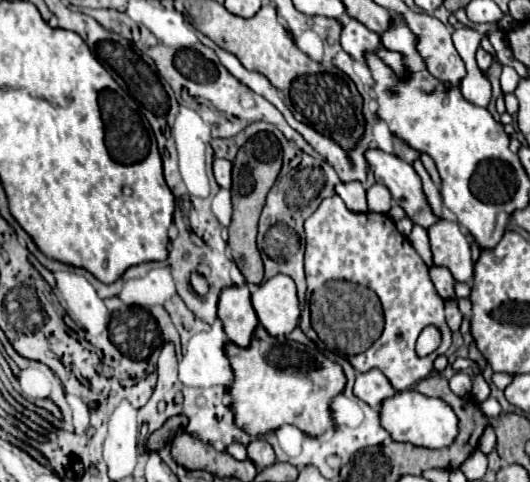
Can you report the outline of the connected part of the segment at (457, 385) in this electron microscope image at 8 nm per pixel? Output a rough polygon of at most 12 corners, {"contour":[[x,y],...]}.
{"contour":[[465,371],[451,377],[451,391],[471,395],[471,377]]}

